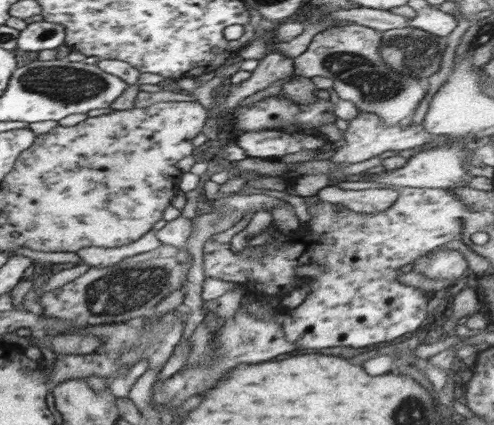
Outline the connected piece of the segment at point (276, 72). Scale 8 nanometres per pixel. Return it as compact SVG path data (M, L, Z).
M274 50L268 52L267 56L259 61L259 66L251 72L250 77L237 84L238 86L231 86L230 94L226 96L225 102L220 105L221 110L227 112L225 117L231 118L231 114L238 107L238 103L242 102L246 97L266 90L272 82L291 76L294 73L293 59L286 58L286 56Z

